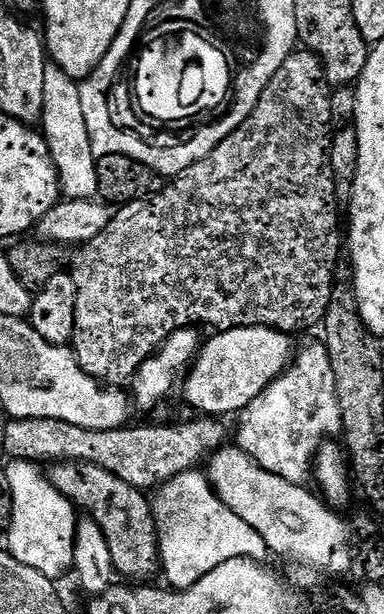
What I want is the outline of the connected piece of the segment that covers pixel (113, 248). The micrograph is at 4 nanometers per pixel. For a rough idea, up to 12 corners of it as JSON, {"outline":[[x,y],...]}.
{"outline":[[332,89],[249,118],[74,253],[79,367],[178,328],[322,325]]}

